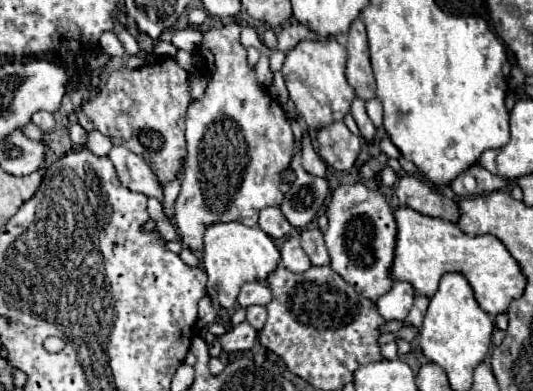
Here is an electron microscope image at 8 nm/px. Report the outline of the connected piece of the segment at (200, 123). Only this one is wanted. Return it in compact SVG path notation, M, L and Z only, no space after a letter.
M232 21L220 29L202 33L198 47L198 61L208 71L208 85L204 97L192 101L186 113L186 143L188 155L184 159L184 181L174 205L174 219L182 243L190 249L202 249L202 235L206 225L218 221L240 221L248 227L258 227L258 213L264 207L280 205L284 195L280 191L282 173L290 165L292 157L292 129L284 109L260 87L254 67L246 57L246 47L240 43L242 25Z

